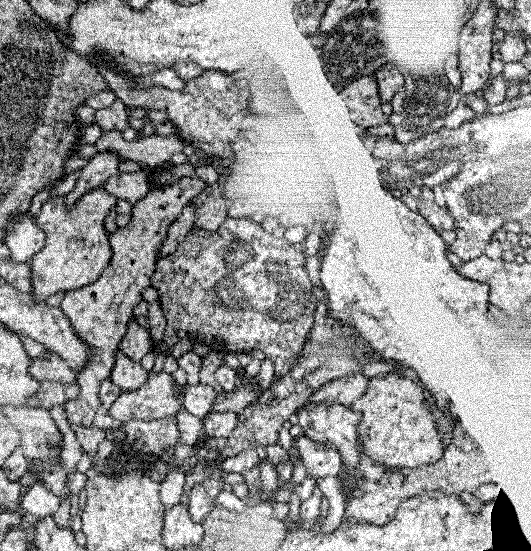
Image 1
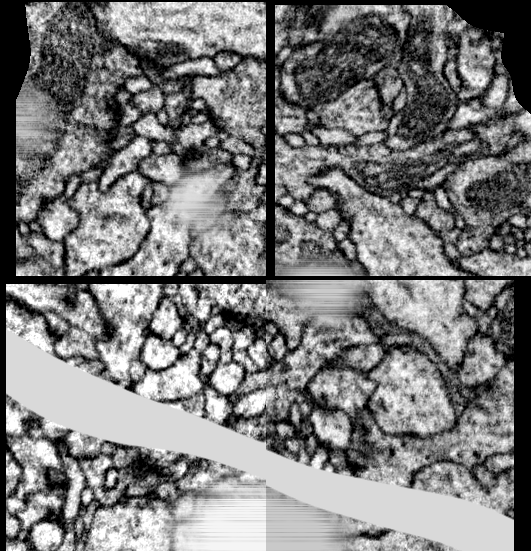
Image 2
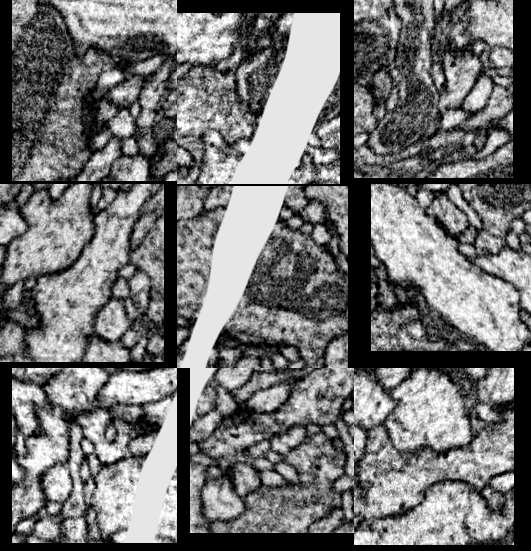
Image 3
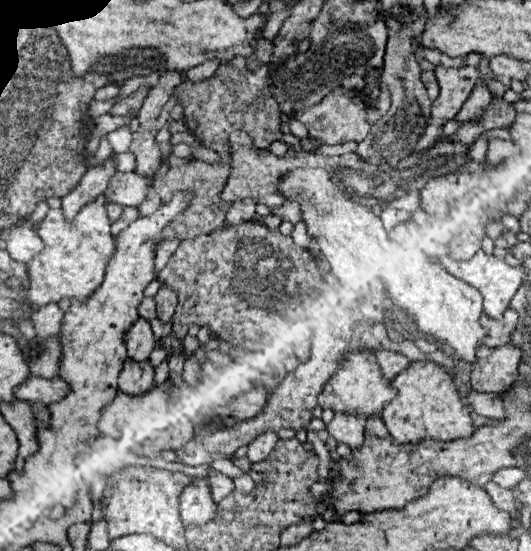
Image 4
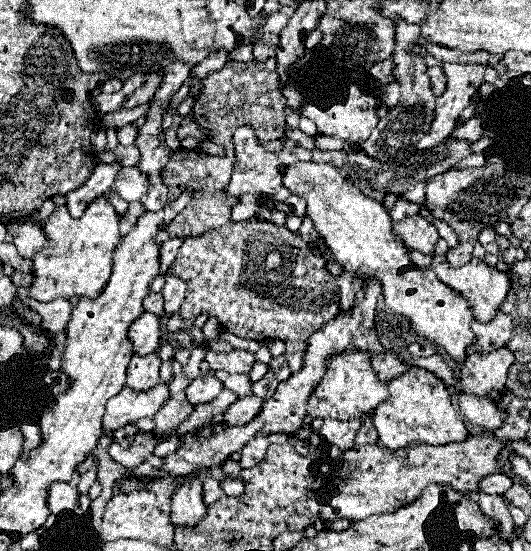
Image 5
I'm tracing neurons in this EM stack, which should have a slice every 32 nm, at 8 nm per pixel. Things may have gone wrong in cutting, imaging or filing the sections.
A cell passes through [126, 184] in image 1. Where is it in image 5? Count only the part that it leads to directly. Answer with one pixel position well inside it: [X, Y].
[131, 184]

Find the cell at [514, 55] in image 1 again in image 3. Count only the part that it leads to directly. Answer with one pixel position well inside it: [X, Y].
[500, 57]

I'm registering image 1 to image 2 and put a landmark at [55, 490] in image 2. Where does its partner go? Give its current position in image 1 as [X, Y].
[52, 457]

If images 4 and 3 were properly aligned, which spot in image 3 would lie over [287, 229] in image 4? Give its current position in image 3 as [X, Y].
[306, 230]

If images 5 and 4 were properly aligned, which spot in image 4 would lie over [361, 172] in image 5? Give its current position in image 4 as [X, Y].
[353, 178]

